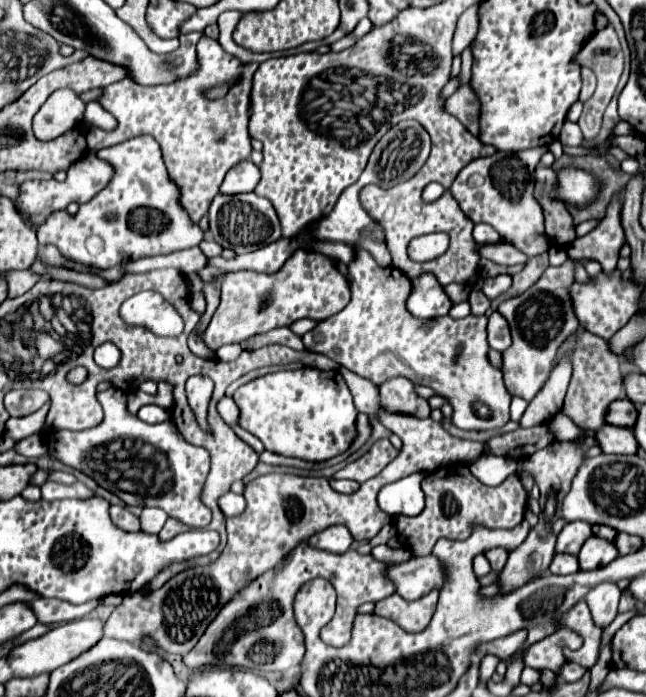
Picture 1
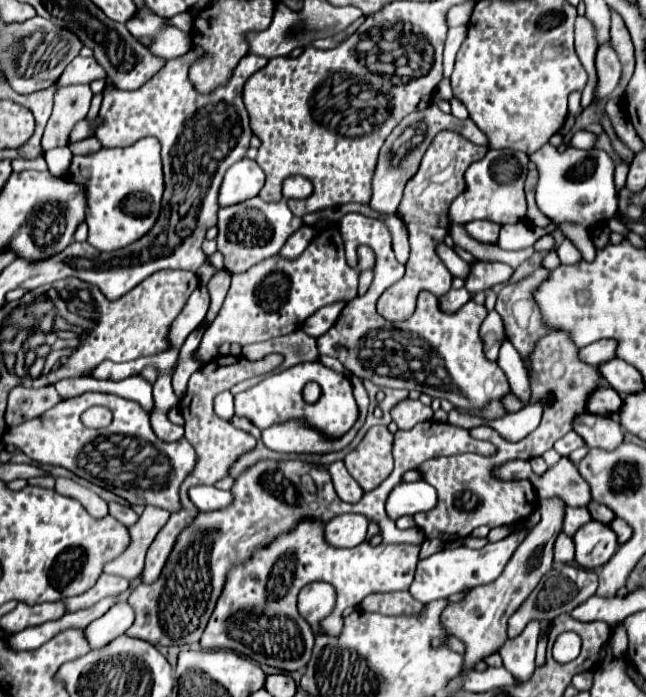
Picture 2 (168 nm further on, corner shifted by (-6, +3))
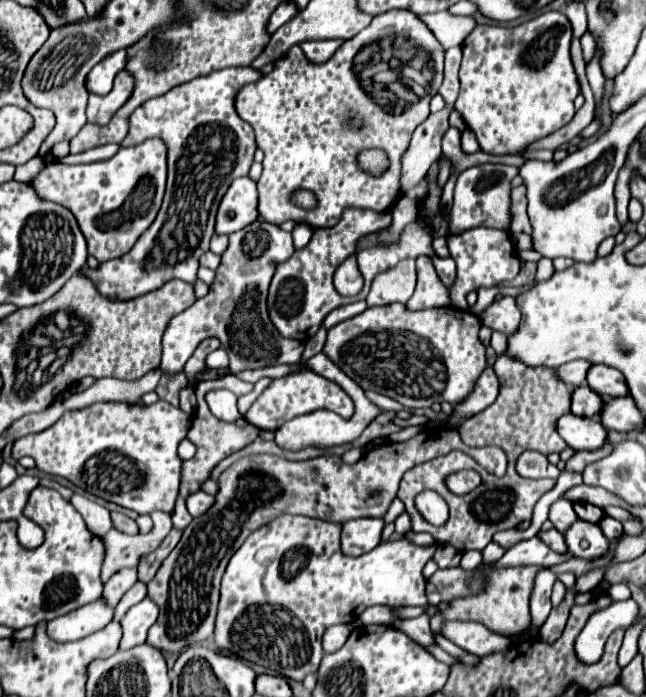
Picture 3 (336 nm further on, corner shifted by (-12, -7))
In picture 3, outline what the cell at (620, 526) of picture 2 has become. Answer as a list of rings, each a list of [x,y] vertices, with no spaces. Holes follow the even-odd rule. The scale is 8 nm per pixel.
[[[606,516],[604,518],[604,522],[600,522],[600,528],[602,528],[602,532],[604,532],[604,536],[608,538],[608,540],[616,540],[616,538],[620,538],[622,536],[622,522],[618,522],[618,520],[614,520],[614,518],[610,518],[610,516]]]

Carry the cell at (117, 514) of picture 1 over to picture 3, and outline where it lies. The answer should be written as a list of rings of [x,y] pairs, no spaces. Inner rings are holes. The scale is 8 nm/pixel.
[[[112,512],[112,522],[114,522],[114,528],[124,532],[124,534],[136,534],[138,532],[138,526],[132,518],[120,514],[120,512]]]

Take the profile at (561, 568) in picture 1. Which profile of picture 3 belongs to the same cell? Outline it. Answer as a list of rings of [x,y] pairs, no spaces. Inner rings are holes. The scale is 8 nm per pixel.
[[[552,528],[552,530],[548,530],[548,532],[538,532],[538,536],[540,536],[554,552],[558,552],[558,554],[568,554],[568,546],[566,546],[566,542],[564,542],[564,536],[562,536],[556,528]]]

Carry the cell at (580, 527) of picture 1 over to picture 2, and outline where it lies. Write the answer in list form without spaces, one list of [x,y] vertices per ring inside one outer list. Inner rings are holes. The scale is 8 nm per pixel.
[[[564,506],[564,524],[562,524],[562,532],[566,532],[568,536],[574,536],[574,532],[582,526],[590,522],[590,512],[586,508],[570,508]]]

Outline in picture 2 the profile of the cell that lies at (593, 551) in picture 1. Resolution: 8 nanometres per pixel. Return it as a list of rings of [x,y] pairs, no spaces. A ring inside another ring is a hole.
[[[596,520],[578,528],[572,540],[576,546],[576,562],[584,568],[604,566],[618,548],[614,532]]]

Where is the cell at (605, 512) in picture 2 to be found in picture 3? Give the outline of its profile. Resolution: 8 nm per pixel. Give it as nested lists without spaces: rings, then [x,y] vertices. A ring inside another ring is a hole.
[[[574,502],[574,510],[576,510],[576,514],[578,514],[582,520],[592,522],[592,524],[598,524],[598,522],[606,516],[602,508],[592,506],[592,504],[580,504],[580,502],[576,504],[576,502]]]

